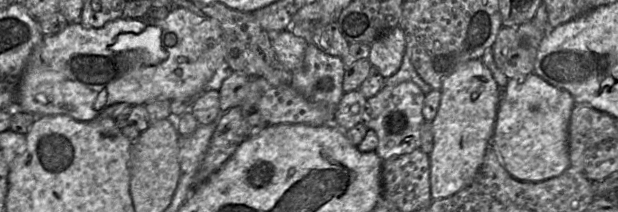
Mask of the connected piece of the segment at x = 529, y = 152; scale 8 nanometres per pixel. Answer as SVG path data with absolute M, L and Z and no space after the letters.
M535 73L509 79L498 106L492 145L512 177L541 182L570 167L569 124L575 104L568 91L550 85Z

